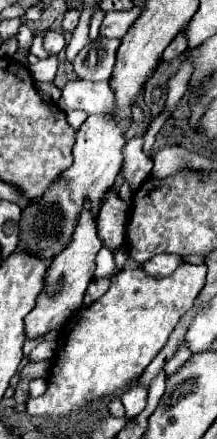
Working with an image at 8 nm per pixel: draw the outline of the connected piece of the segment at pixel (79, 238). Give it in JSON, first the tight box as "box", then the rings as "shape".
{"box":[25,204,101,340],"shape":[[[85,204],[79,224],[75,228],[73,240],[71,244],[51,262],[45,280],[43,280],[43,290],[37,296],[37,304],[35,308],[25,316],[25,332],[27,338],[35,340],[45,336],[51,330],[61,330],[65,326],[65,322],[71,320],[71,316],[83,308],[83,296],[85,290],[89,286],[89,282],[93,280],[93,272],[95,272],[95,256],[101,250],[101,240],[97,236],[97,224],[93,214],[89,212],[89,204]]]}

